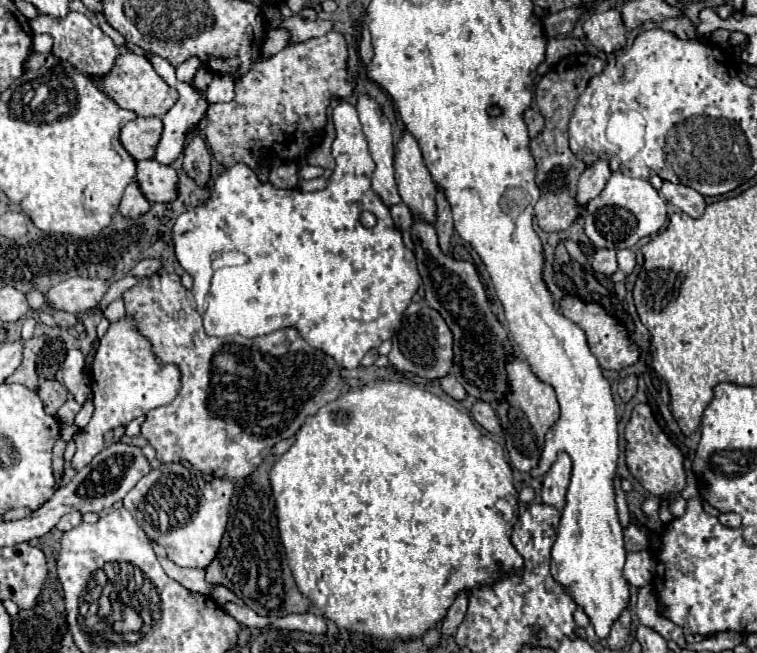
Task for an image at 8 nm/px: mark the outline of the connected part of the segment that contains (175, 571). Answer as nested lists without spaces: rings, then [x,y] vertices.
[[[150,540],[150,542],[152,542],[152,548],[154,548],[156,556],[158,556],[158,562],[162,564],[164,572],[166,572],[172,580],[180,582],[180,584],[182,584],[184,588],[188,588],[190,592],[198,592],[198,594],[202,594],[202,596],[210,596],[212,586],[204,580],[204,570],[198,570],[198,568],[180,568],[180,566],[176,566],[174,562],[170,562],[170,560],[166,558],[164,546],[160,546],[156,540]]]

